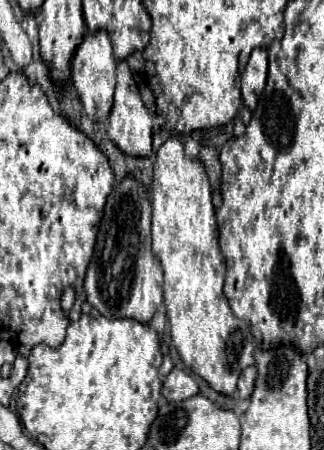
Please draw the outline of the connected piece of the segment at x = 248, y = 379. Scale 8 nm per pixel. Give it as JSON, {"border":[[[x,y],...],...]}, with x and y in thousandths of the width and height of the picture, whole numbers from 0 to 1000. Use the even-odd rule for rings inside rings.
{"border":[[[772,813],[741,831],[741,844],[735,844],[735,871],[747,871],[741,884],[765,884],[772,880],[772,871],[784,862],[784,849],[790,849],[790,818]]]}

